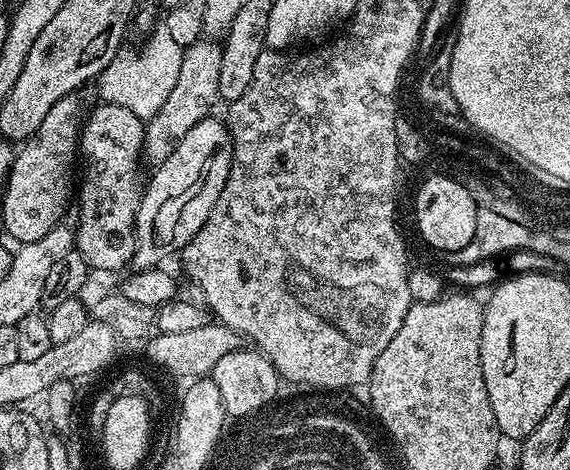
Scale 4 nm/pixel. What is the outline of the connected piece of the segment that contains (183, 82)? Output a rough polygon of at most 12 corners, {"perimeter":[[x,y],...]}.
{"perimeter":[[222,48],[183,50],[168,101],[146,123],[157,165],[219,102]]}

